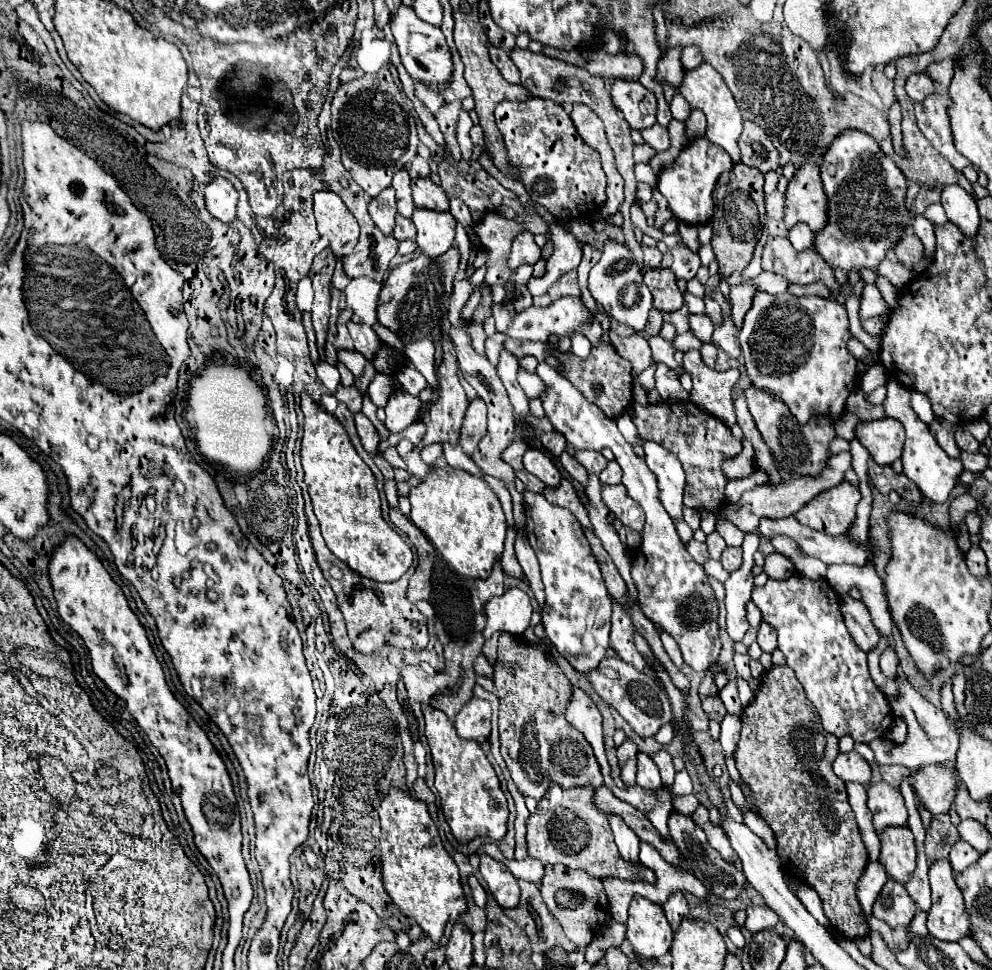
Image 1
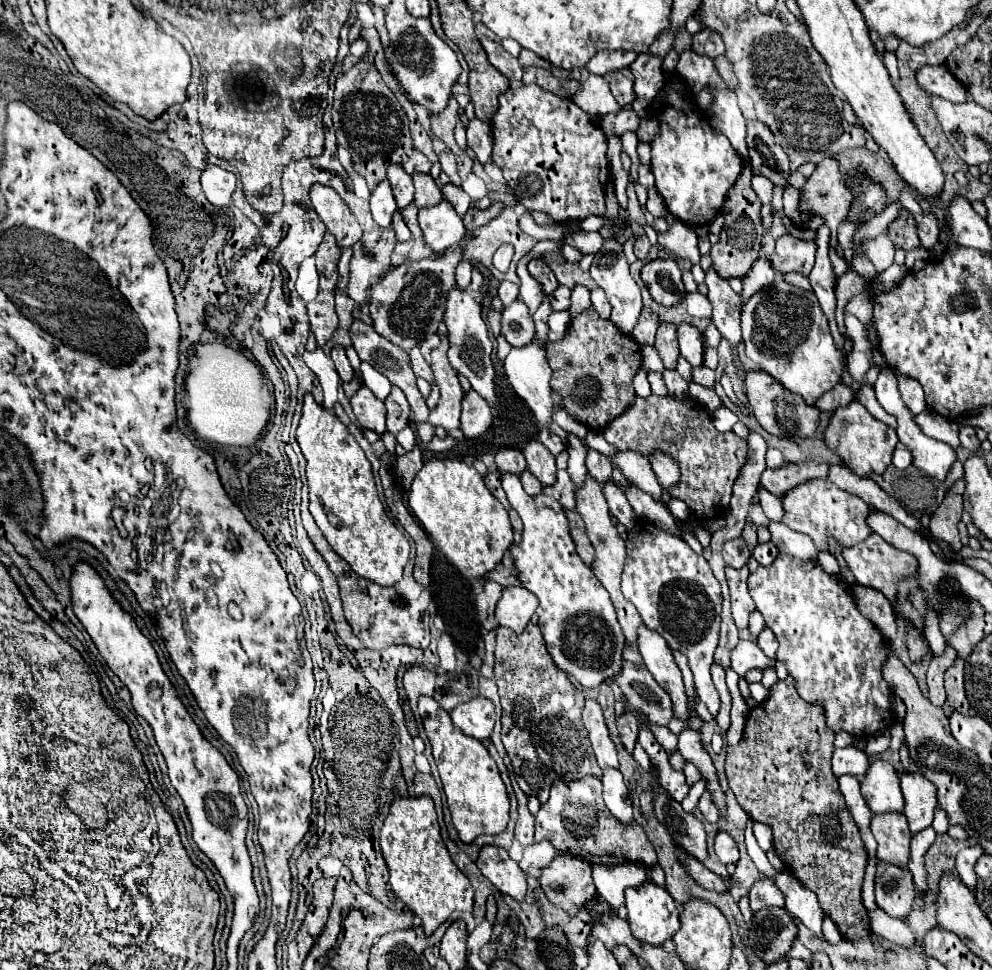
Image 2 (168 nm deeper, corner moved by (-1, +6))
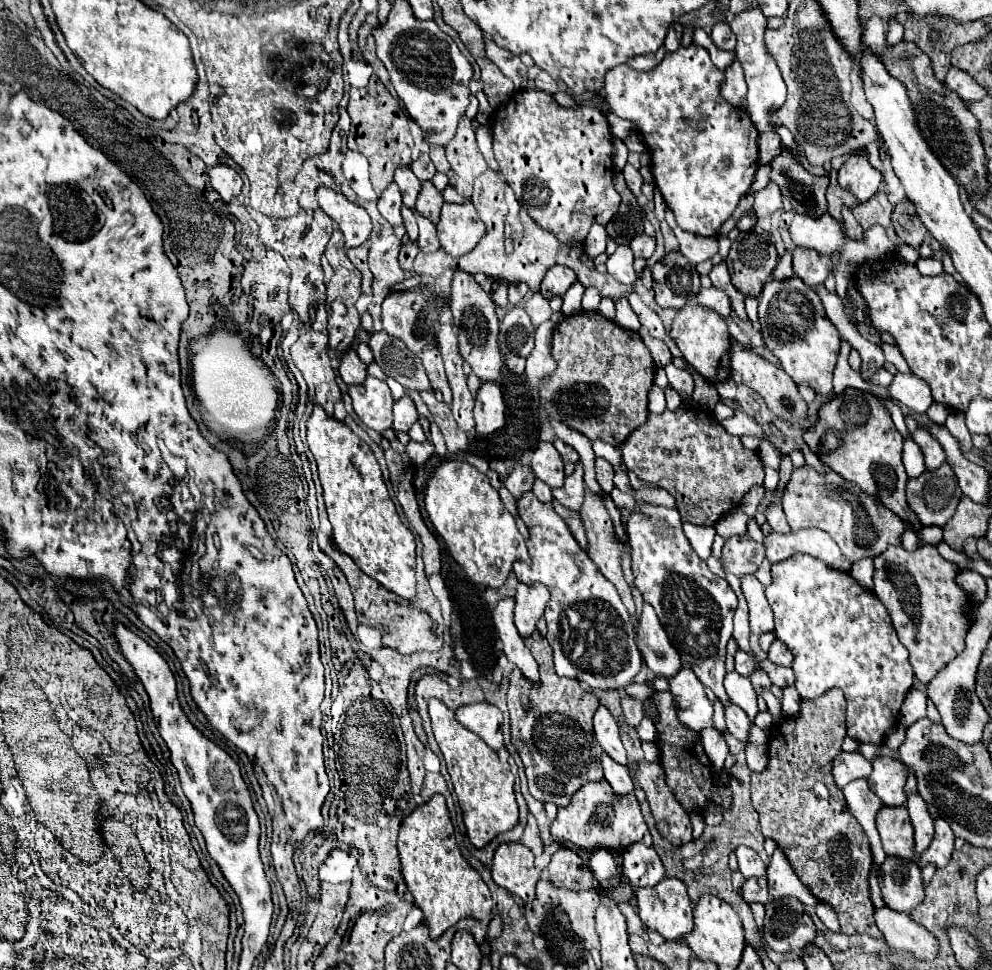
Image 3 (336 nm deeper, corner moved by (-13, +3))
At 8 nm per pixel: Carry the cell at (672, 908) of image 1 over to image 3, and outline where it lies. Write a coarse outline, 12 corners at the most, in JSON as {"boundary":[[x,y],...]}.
{"boundary":[[637,842],[623,854],[623,876],[637,888],[655,886],[665,866]]}

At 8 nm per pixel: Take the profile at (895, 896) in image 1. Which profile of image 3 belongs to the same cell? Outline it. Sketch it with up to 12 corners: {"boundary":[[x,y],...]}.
{"boundary":[[887,856],[881,894],[909,914],[923,900],[921,868]]}

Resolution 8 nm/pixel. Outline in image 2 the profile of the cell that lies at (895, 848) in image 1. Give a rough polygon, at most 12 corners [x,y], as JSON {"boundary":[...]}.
{"boundary":[[903,813],[871,819],[877,859],[907,867],[911,831]]}

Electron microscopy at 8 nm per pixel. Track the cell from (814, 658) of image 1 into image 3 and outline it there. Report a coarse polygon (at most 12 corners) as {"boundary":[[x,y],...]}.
{"boundary":[[809,554],[765,596],[801,698],[881,744],[913,682],[887,608]]}

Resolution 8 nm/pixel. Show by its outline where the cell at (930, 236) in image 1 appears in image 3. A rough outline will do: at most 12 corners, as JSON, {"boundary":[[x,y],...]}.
{"boundary":[[868,144],[865,149],[871,165],[883,173],[878,144]]}

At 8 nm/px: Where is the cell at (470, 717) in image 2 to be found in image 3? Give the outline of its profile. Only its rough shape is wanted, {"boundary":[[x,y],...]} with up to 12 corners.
{"boundary":[[467,704],[457,720],[493,750],[503,746],[503,712],[489,704]]}

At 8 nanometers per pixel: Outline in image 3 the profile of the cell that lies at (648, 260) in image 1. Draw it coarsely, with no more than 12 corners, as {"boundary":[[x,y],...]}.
{"boundary":[[635,236],[629,246],[637,258],[655,252],[655,238]]}

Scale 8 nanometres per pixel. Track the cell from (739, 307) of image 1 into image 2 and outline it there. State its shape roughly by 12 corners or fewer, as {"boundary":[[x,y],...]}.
{"boundary":[[759,257],[743,281],[743,303],[775,279],[767,257]]}

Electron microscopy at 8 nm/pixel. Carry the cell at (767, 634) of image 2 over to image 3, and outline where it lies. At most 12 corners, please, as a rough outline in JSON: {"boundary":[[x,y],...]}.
{"boundary":[[775,640],[767,656],[771,662],[791,666],[793,656],[781,640]]}

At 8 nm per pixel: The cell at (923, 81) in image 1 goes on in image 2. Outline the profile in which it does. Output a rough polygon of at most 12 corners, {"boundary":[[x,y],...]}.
{"boundary":[[925,65],[917,83],[931,95],[965,103],[965,87],[945,65]]}

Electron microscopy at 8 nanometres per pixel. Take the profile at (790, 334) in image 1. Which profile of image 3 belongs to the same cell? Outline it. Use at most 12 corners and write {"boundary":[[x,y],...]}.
{"boundary":[[797,276],[765,284],[759,324],[781,368],[833,398],[839,332]]}

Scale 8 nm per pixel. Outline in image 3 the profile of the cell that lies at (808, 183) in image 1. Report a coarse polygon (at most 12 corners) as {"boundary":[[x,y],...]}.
{"boundary":[[851,156],[837,182],[859,202],[879,192],[883,176],[865,156]]}

